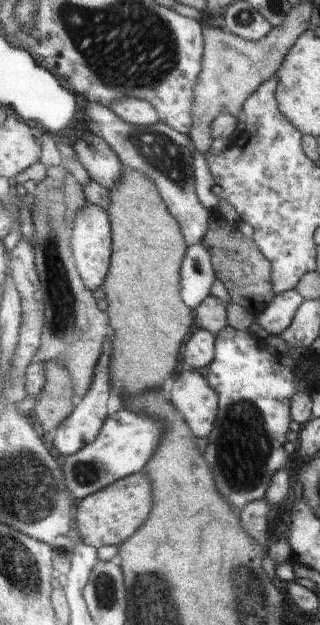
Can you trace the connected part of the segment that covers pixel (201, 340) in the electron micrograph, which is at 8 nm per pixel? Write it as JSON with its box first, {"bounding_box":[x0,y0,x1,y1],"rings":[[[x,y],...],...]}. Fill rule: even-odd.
{"bounding_box":[183,328,214,372],"rings":[[[197,328],[184,345],[183,363],[193,370],[205,372],[213,358],[214,337],[206,329]]]}

